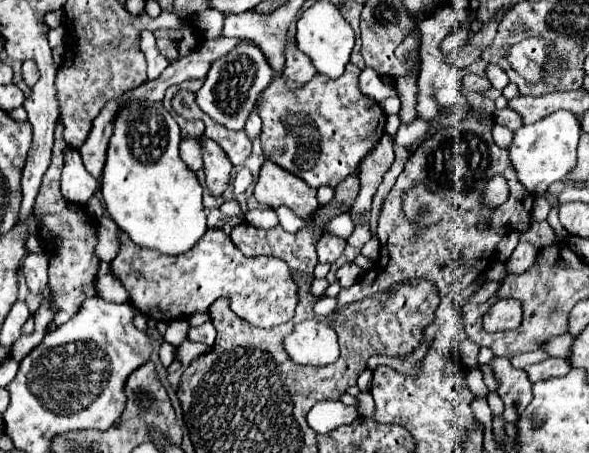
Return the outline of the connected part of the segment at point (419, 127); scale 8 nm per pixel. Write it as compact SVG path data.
M414 119L414 123L410 125L400 125L396 133L396 143L408 149L414 141L422 139L430 127L432 127L432 121L422 121L422 119Z

